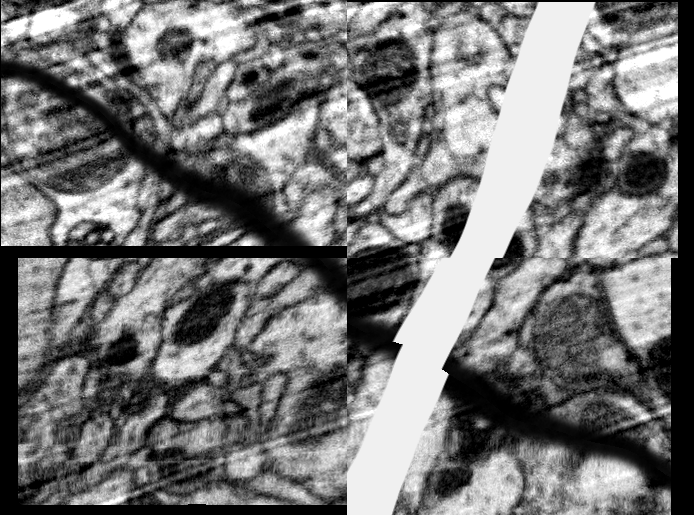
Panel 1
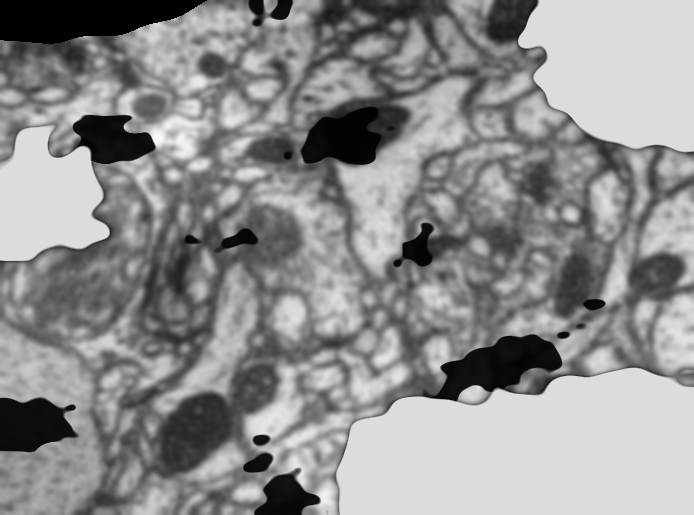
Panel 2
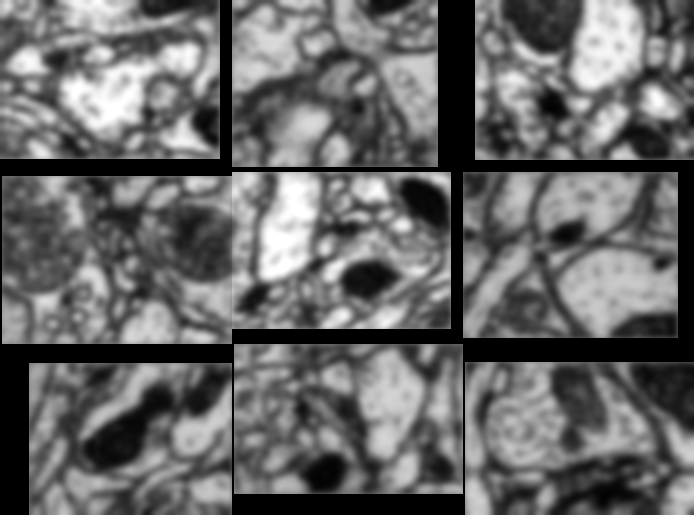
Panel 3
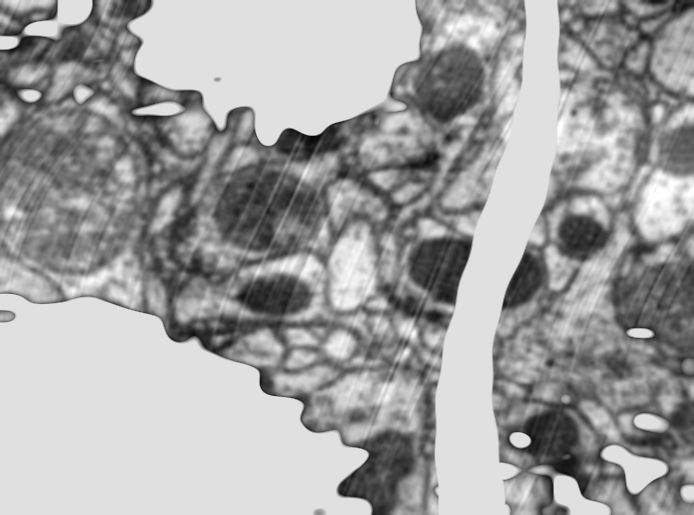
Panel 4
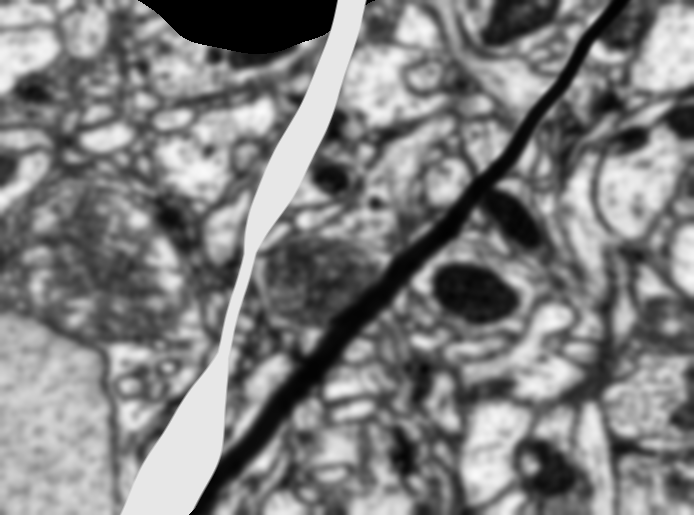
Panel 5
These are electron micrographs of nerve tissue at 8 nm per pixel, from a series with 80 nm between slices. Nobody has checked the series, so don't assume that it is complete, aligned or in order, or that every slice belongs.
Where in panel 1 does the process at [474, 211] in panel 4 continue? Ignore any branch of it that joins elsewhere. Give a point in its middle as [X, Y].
[414, 224]

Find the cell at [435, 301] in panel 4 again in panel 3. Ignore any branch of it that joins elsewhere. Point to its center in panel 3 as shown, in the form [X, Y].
[370, 268]

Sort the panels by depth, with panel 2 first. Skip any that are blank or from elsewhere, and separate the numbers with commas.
2, 3, 5, 1, 4

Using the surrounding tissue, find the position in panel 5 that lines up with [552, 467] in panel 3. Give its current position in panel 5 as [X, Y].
[670, 433]

